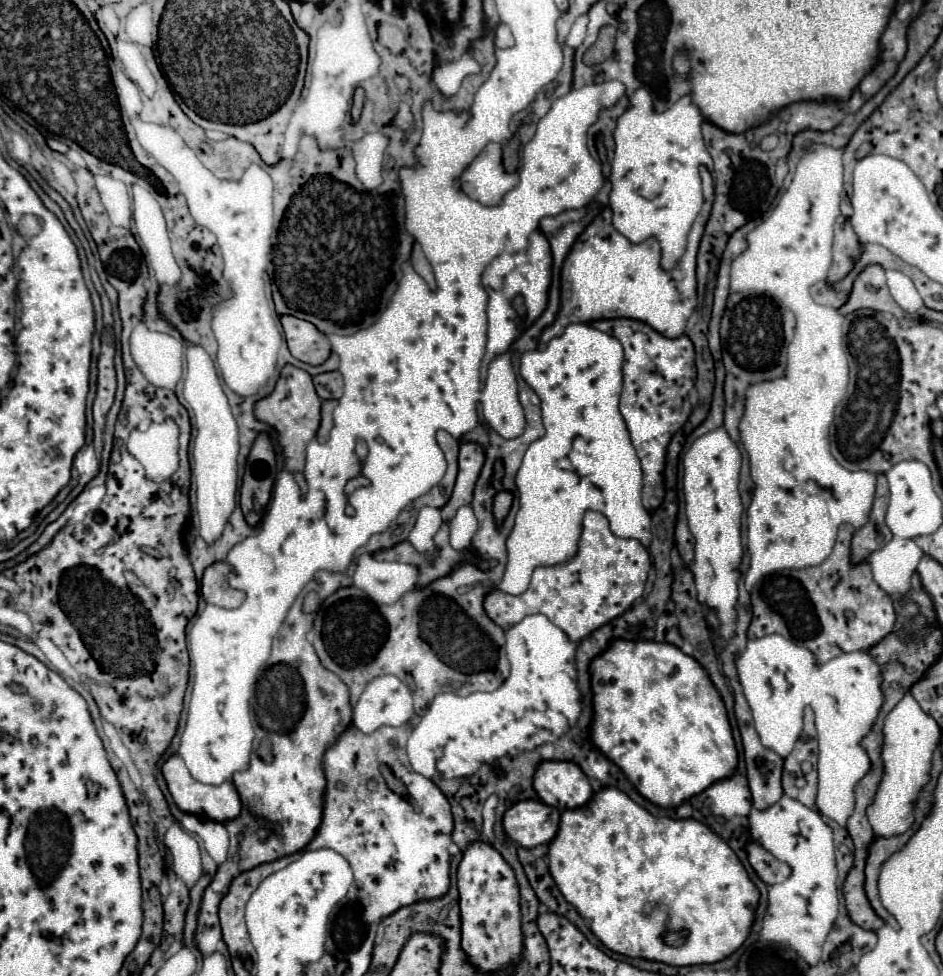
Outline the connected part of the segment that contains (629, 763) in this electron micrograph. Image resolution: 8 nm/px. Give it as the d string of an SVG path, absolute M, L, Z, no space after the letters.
M617 639L591 661L589 675L593 691L593 745L623 769L645 799L661 807L675 807L701 793L709 783L725 779L737 767L737 749L721 695L705 669L679 647L657 641Z

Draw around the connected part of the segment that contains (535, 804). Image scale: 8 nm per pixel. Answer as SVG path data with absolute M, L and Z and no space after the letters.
M537 799L517 801L503 815L505 833L525 849L549 843L559 827L559 811Z

